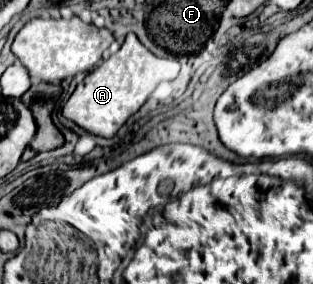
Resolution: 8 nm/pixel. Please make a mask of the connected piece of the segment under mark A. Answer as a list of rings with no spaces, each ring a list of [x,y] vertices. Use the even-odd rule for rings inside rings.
[[[129,33],[121,49],[95,67],[87,77],[77,85],[65,107],[61,109],[63,117],[99,137],[113,137],[119,127],[147,101],[151,91],[165,79],[173,79],[179,73],[179,63],[153,55],[135,33]]]

